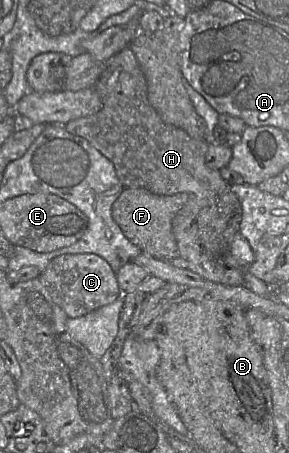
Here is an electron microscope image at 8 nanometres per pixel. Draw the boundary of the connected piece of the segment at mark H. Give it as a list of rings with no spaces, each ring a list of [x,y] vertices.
[[[129,46],[120,50],[103,65],[102,72],[95,84],[95,89],[101,98],[102,108],[94,115],[68,122],[66,125],[64,125],[66,130],[72,135],[86,139],[94,148],[96,148],[101,154],[108,158],[113,163],[117,177],[124,188],[143,188],[157,195],[175,195],[177,193],[190,194],[186,204],[177,212],[172,220],[172,232],[177,241],[179,256],[188,262],[188,269],[190,271],[197,273],[208,281],[220,283],[226,286],[244,285],[244,275],[247,272],[249,265],[239,263],[239,261],[235,259],[235,256],[233,255],[233,242],[236,234],[240,231],[240,225],[243,217],[243,208],[237,194],[233,191],[233,186],[223,179],[220,171],[214,170],[207,165],[207,151],[209,144],[212,142],[208,142],[206,140],[197,140],[191,137],[183,129],[167,124],[161,119],[156,110],[149,103],[148,84],[146,78],[132,49]]]

